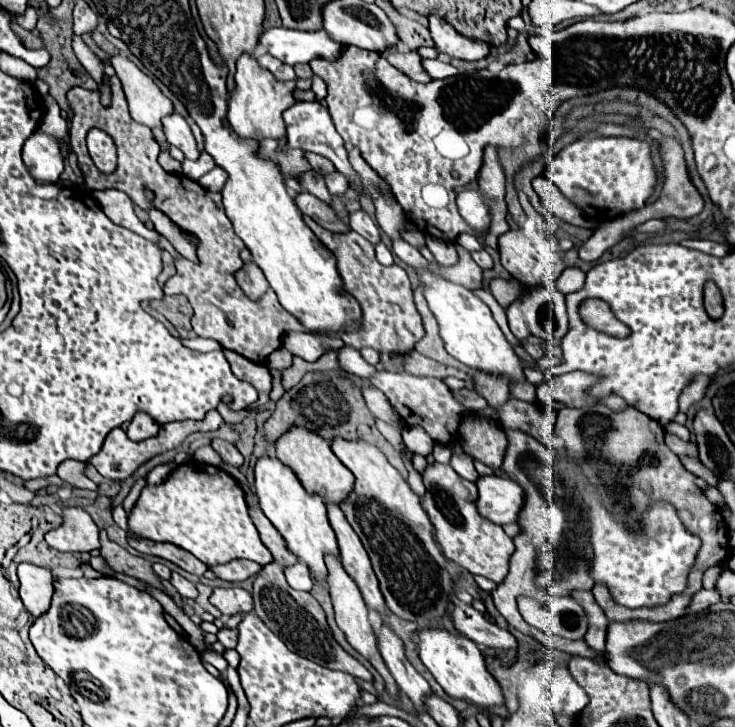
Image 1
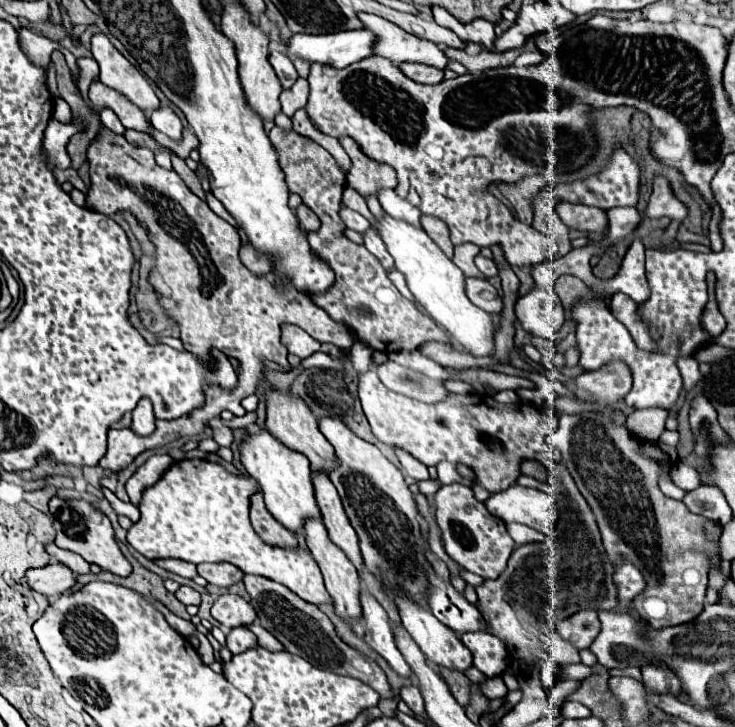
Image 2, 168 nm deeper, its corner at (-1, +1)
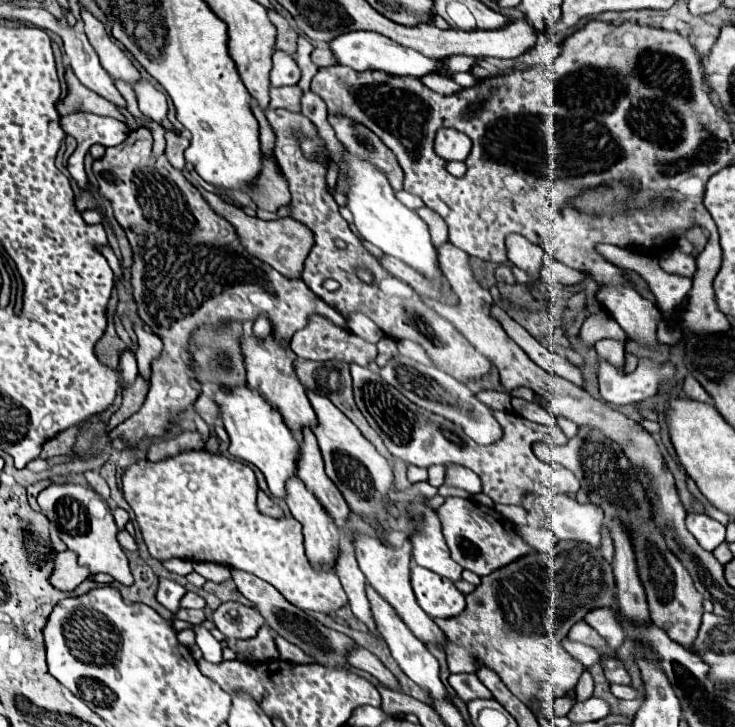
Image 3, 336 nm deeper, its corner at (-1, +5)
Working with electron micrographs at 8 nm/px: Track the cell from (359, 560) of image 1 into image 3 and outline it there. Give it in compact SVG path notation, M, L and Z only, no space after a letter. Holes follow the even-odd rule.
M302 427L302 435L304 441L300 445L296 475L302 477L304 485L318 497L318 501L332 515L334 521L346 521L350 513L348 503L344 501L342 493L338 493L338 487L324 473L324 463L314 433L308 427Z

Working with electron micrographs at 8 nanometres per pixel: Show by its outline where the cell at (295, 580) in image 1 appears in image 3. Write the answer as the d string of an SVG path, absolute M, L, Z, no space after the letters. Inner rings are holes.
M182 451L174 457L162 461L136 461L122 473L122 495L132 507L136 521L140 525L144 543L150 555L158 561L166 561L172 557L188 559L188 561L212 561L220 565L228 565L232 569L248 571L266 583L274 585L288 603L302 611L322 611L336 613L344 607L346 593L338 581L338 575L330 565L322 565L314 569L304 553L302 527L294 517L274 519L262 515L256 507L258 483L254 471L240 461L228 459L220 453L200 451Z

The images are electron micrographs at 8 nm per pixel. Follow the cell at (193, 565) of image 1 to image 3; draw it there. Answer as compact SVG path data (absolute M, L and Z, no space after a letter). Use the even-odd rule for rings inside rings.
M168 559L168 561L162 561L162 565L172 571L172 573L178 573L178 575L188 575L192 573L192 561L186 561L186 559Z

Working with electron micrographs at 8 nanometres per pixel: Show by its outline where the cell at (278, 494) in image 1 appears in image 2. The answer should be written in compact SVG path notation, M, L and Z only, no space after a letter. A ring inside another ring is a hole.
M264 429L260 433L248 435L240 447L240 455L248 475L258 481L260 491L264 493L266 509L280 525L284 525L294 535L304 535L304 525L308 519L322 519L314 497L310 461L302 453L284 449L284 445L280 441L274 441L274 437L270 437L270 433Z

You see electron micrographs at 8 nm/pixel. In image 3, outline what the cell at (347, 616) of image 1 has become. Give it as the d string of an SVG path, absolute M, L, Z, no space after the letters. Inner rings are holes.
M290 477L286 481L286 505L292 513L292 517L296 521L300 521L302 525L302 535L304 535L304 547L306 547L306 555L312 561L314 567L318 565L332 565L336 561L338 555L338 527L336 523L330 519L328 511L320 505L320 501L314 497L312 491L306 489L306 485L298 479L298 477Z

